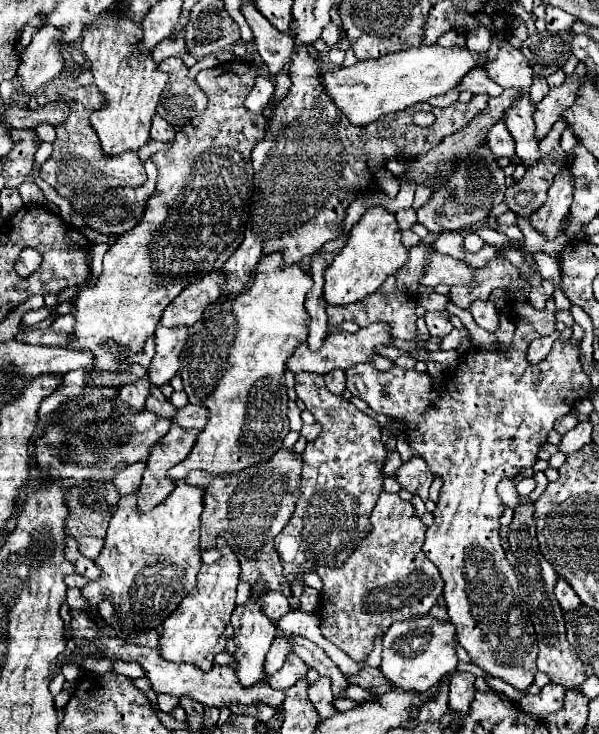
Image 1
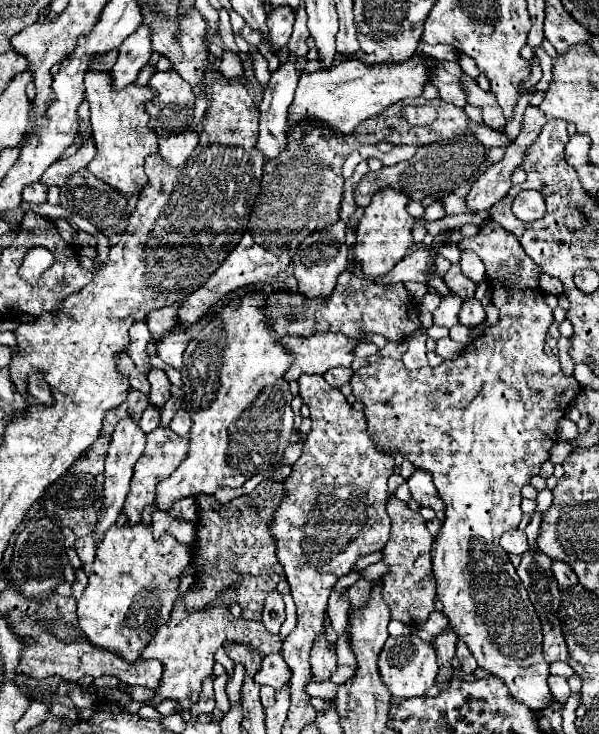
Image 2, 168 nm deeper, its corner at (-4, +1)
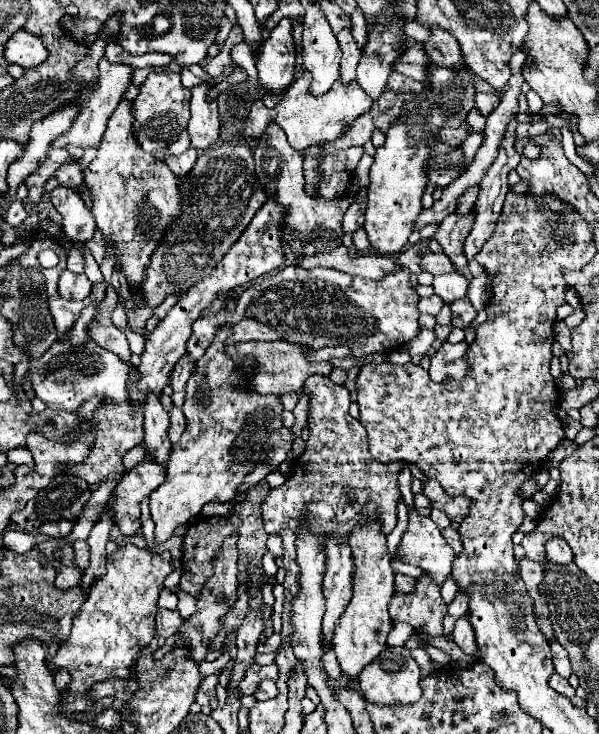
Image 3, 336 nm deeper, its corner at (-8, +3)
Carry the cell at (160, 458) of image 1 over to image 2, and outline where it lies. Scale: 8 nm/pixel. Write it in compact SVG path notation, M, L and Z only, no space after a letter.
M158 427L158 429L154 429L152 433L146 435L144 455L136 461L130 491L128 491L128 499L124 501L124 509L122 509L124 515L126 515L128 525L136 525L140 521L140 515L142 515L144 507L154 503L154 485L158 481L166 479L182 463L186 453L188 453L188 439L182 439L180 435L172 433L172 429L168 429L168 427Z

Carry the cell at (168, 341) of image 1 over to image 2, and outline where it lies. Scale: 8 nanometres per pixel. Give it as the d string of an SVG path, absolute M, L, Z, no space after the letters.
M152 369L148 373L148 383L150 383L150 393L148 393L148 405L156 407L158 411L162 411L166 399L170 397L170 381L166 377L164 371L160 369Z

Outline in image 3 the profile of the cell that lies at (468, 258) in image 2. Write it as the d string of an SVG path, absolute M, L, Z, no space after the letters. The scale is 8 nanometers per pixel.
M486 273L472 277L470 285L468 285L468 297L472 301L472 305L476 307L476 311L484 309L488 305L490 299L490 279L486 277Z

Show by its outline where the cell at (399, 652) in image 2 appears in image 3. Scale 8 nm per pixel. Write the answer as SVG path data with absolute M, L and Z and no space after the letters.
M386 647L380 657L376 657L368 667L360 673L360 689L364 691L364 699L378 705L396 703L416 703L422 697L420 687L420 665L414 661L410 649L406 647Z

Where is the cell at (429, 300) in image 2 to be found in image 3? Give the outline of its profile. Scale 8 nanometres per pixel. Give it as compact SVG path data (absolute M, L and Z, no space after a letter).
M432 295L432 297L426 297L426 299L420 299L418 301L418 311L420 313L430 313L430 315L438 315L440 313L440 309L442 309L442 301L440 301L440 297L436 297L436 295Z

